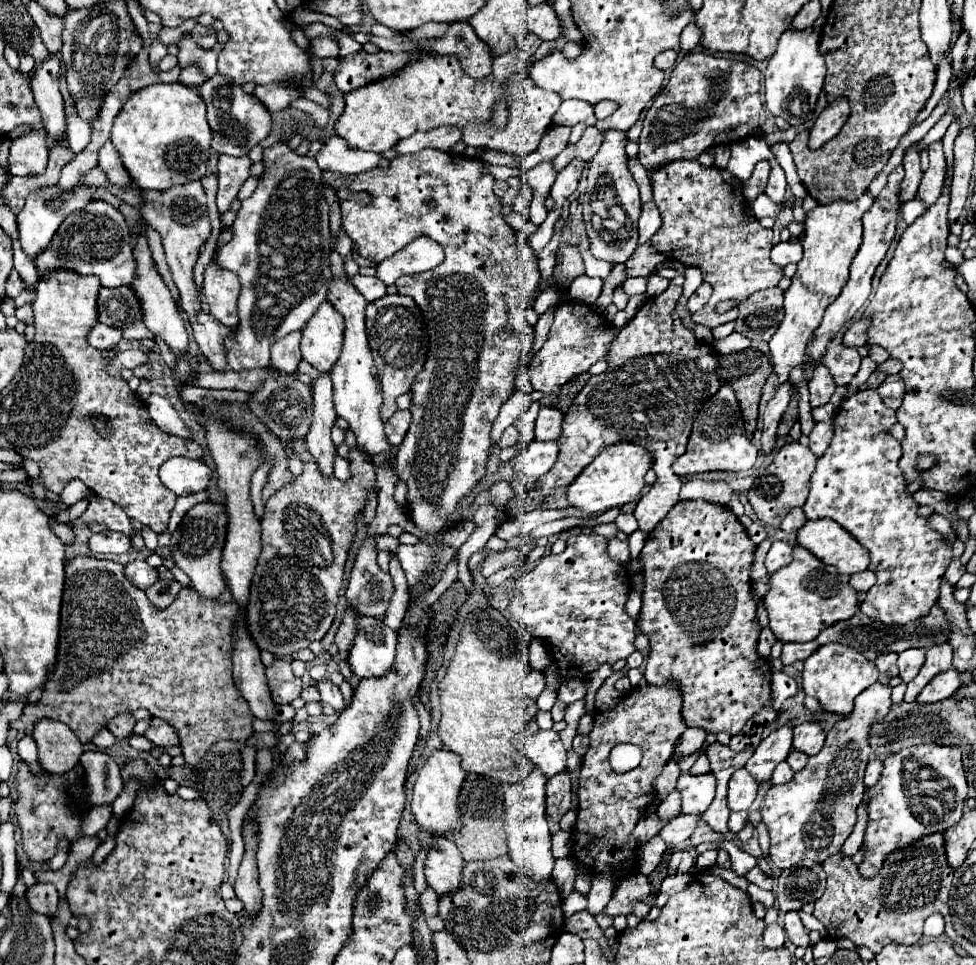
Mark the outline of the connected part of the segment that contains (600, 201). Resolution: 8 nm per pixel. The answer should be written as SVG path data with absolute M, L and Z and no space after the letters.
M604 131L604 143L588 165L586 195L578 199L590 239L590 253L600 261L608 261L610 265L626 263L638 245L638 217L642 203L638 185L626 167L628 157L624 145L624 131Z

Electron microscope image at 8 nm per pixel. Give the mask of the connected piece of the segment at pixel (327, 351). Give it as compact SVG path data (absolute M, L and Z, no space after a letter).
M326 301L306 323L302 333L302 359L308 361L320 373L330 371L338 361L344 339L344 319Z

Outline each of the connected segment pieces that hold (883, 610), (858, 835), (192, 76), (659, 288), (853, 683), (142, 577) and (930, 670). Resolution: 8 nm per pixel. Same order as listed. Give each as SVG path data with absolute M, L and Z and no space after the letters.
M860 389L850 395L842 405L834 419L834 437L826 453L818 459L816 471L810 483L810 495L804 503L804 513L808 519L832 519L840 523L860 545L864 545L870 553L870 569L876 573L876 583L868 589L860 611L880 623L900 623L906 625L924 617L930 607L938 601L938 589L942 583L942 575L952 561L952 545L934 529L930 529L928 521L918 515L918 503L908 493L908 483L898 467L902 449L900 443L888 433L888 427L894 425L896 411L888 409L878 391Z
M862 803L862 805L858 807L858 823L856 823L856 827L854 827L852 835L844 841L844 845L842 845L842 849L840 849L840 851L842 851L844 855L848 855L848 857L856 855L856 853L858 853L858 849L862 847L864 831L866 831L866 805Z
M196 65L184 67L182 73L180 73L180 83L188 85L188 87L194 87L194 89L200 89L204 79L206 79L206 75L202 75L202 69L196 67Z
M650 275L648 277L648 289L646 289L646 297L658 297L660 293L664 293L666 291L666 287L670 285L670 281L668 279L664 279L664 277L658 277L658 275Z
M830 643L830 645L822 645L814 655L810 655L804 661L802 689L806 695L818 699L824 711L836 715L850 715L850 711L854 709L854 699L876 679L878 679L876 665L868 661L862 653L842 643Z
M132 561L124 565L124 575L138 589L148 589L154 581L158 581L156 569L152 569L146 561Z
M948 643L936 645L936 647L932 647L932 649L928 649L928 653L926 653L926 663L922 665L920 673L916 675L916 679L908 685L906 695L904 695L904 701L906 701L906 703L914 703L916 697L920 695L920 691L928 685L928 681L930 681L934 675L938 675L938 673L942 673L942 671L946 671L946 669L950 669L950 667L952 667L952 647L950 647Z

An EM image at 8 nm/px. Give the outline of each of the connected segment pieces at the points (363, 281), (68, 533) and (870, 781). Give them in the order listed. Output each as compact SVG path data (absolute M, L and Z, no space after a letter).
M354 275L352 277L354 287L366 297L366 301L376 301L386 295L386 285L378 277L364 277L364 275Z
M54 521L54 531L56 531L56 535L66 543L66 545L72 545L74 543L74 531L68 527L68 525L60 525L60 523L56 523Z
M874 759L874 761L868 763L868 767L866 767L866 775L864 775L864 783L866 783L866 787L872 787L872 785L878 783L878 779L880 779L880 771L882 771L882 761Z

